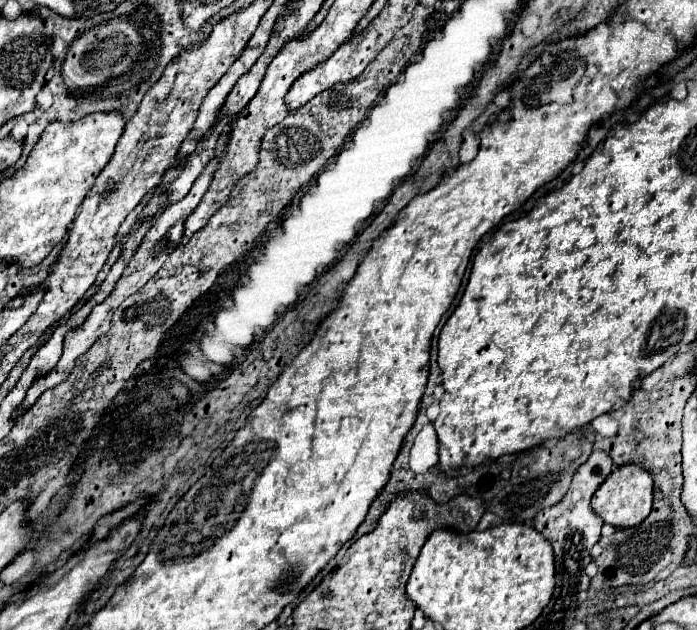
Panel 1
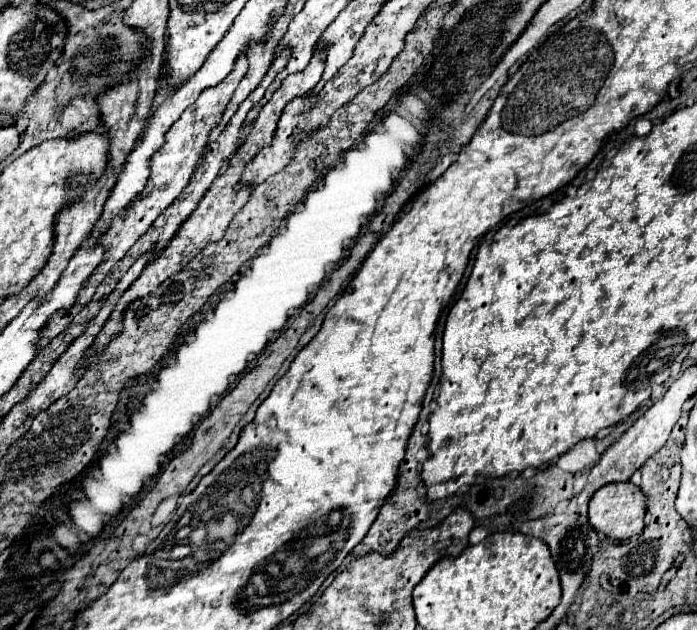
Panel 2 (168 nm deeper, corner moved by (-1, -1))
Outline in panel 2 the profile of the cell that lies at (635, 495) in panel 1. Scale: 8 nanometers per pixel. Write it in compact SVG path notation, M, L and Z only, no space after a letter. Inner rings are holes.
M630 481L604 485L590 499L590 511L588 511L590 525L614 541L626 541L640 535L640 531L644 529L644 515L646 515L646 495L642 493L640 487L632 485Z

